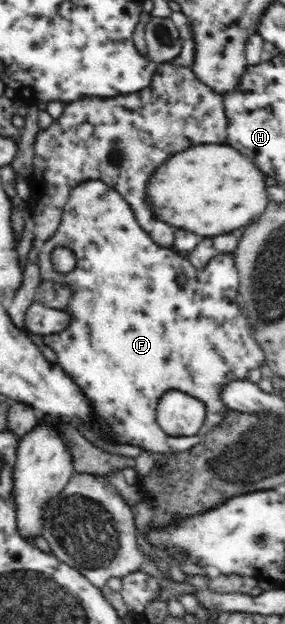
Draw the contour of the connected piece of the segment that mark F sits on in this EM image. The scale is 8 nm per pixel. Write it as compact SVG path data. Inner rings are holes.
M88 180L82 182L69 193L68 201L63 207L63 215L54 235L39 246L39 268L42 279L55 281L60 285L65 285L71 291L69 302L67 303L67 306L62 309L68 315L71 315L71 320L61 332L43 336L44 345L54 350L54 353L57 355L58 365L60 365L62 370L64 370L64 372L78 384L78 388L84 392L84 396L86 396L86 398L90 400L90 404L94 406L94 409L92 409L94 410L94 425L92 425L91 430L98 433L98 436L102 437L102 439L107 440L110 438L112 442L136 445L136 447L150 451L154 455L168 452L178 453L186 451L188 448L193 448L196 444L202 443L205 435L208 434L215 425L220 424L226 413L231 410L226 404L222 403L222 389L224 389L226 385L229 385L229 383L232 383L232 381L238 379L248 380L248 371L252 371L252 369L256 369L264 364L265 352L258 344L258 340L254 338L254 330L252 330L252 326L250 326L250 321L246 318L246 314L242 312L242 308L240 308L240 319L238 319L238 315L236 315L234 321L230 321L230 323L218 323L218 321L214 321L216 315L204 315L204 313L198 315L198 313L196 313L198 307L210 307L210 305L212 305L212 299L208 301L208 297L204 297L204 295L208 295L208 293L204 293L206 289L210 289L210 287L228 287L228 285L230 285L230 289L235 289L237 291L239 277L234 263L234 253L217 253L202 270L194 268L187 256L178 252L175 248L166 248L166 246L156 244L154 239L150 237L150 234L146 233L142 229L142 226L138 224L138 220L134 217L130 205L122 198L122 195L100 180ZM58 246L70 248L70 250L74 252L74 256L76 256L76 267L68 273L60 273L53 268L51 253L52 250ZM180 273L184 273L187 278L186 283L182 286L179 286L176 282L176 277ZM226 275L232 277L232 283L226 281ZM172 390L187 393L198 399L198 401L204 403L205 418L202 427L195 436L169 436L162 430L160 425L158 425L156 419L158 401L160 401L160 397L162 397L164 393Z

